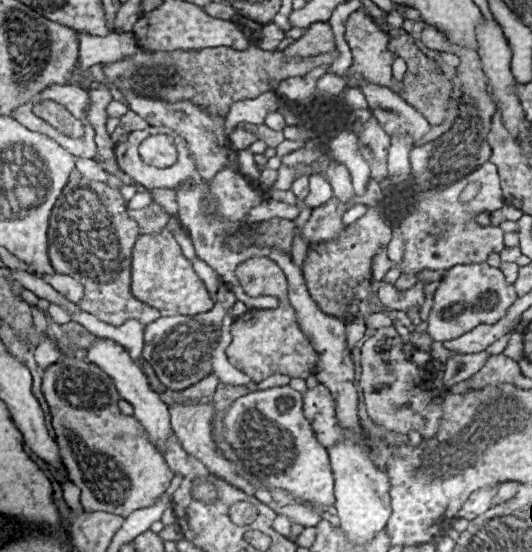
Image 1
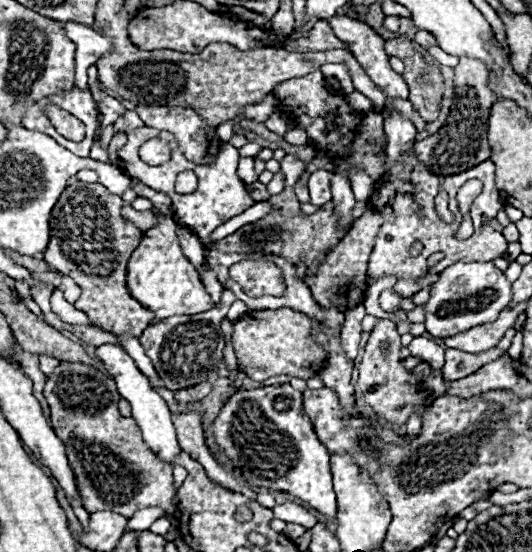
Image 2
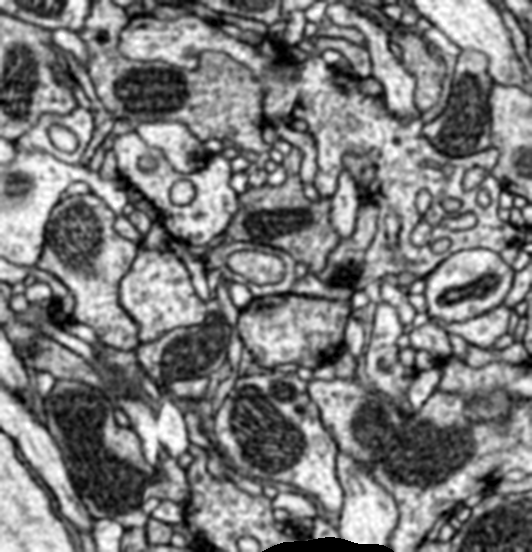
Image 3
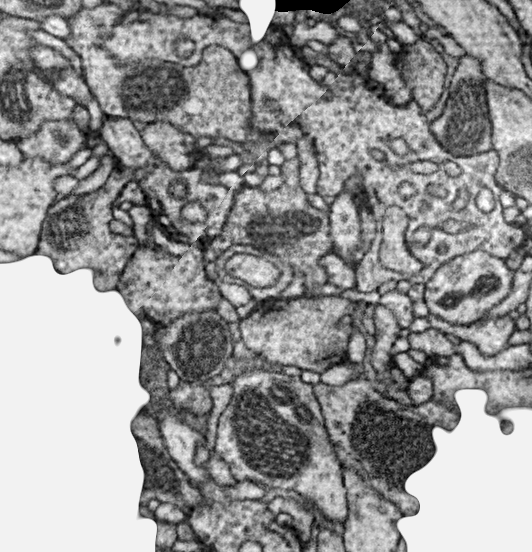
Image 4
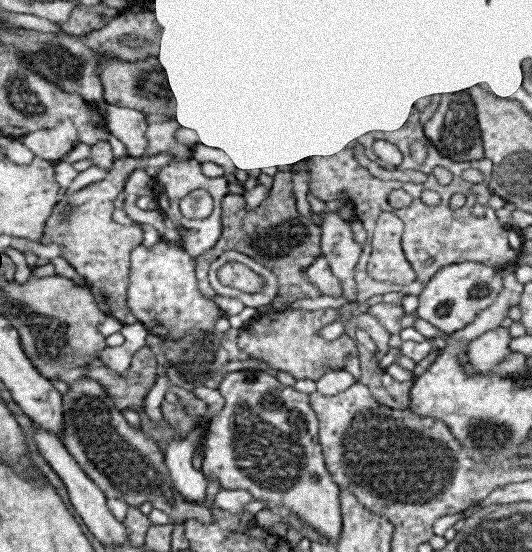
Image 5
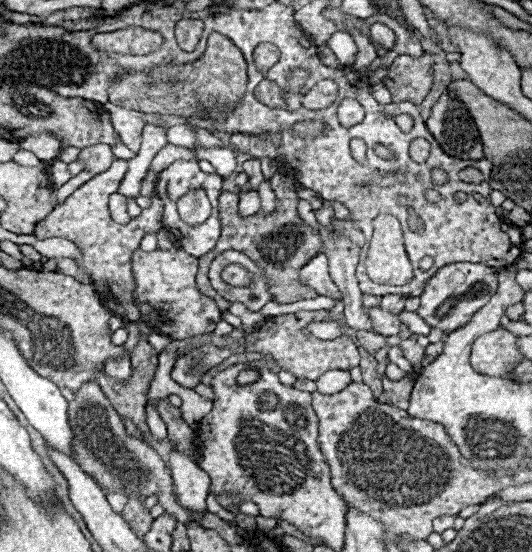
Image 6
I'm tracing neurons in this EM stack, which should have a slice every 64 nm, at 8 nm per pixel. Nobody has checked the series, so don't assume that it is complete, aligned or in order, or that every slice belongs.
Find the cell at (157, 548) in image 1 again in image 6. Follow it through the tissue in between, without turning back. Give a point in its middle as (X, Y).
(160, 537)

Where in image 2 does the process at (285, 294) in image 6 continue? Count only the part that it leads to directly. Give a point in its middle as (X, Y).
(288, 233)

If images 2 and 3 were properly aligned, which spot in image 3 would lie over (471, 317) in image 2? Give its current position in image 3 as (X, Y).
(475, 305)

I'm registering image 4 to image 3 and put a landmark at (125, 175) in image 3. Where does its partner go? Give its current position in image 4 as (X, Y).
(122, 171)

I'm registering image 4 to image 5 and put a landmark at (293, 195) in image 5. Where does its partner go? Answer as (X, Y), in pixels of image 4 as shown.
(300, 187)

